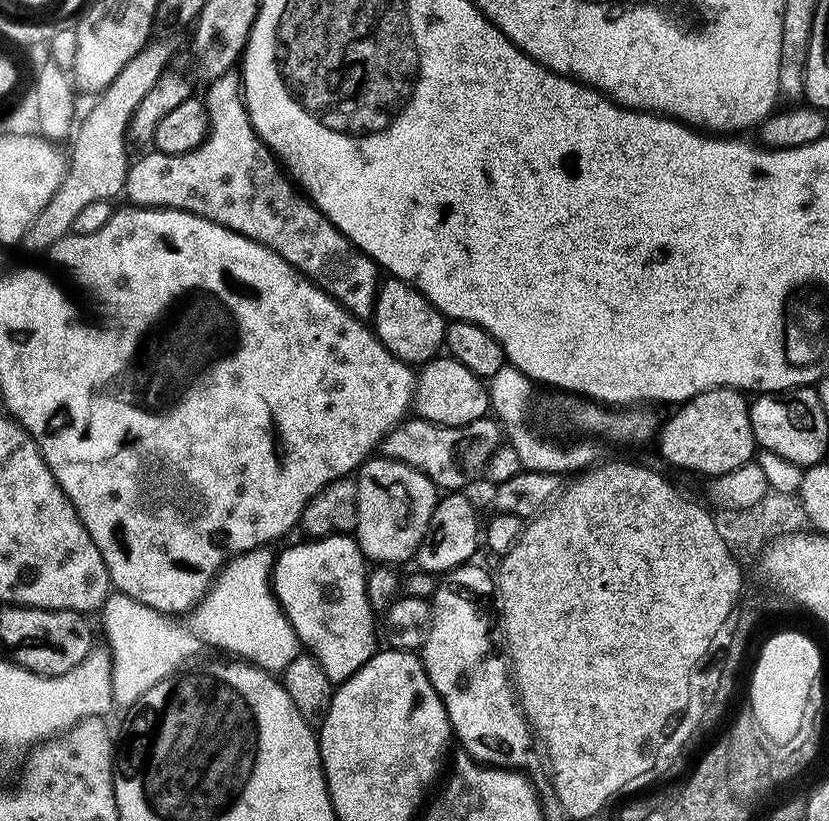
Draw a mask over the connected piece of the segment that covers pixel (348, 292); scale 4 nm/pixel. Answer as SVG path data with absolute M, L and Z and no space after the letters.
M226 71L211 81L212 88L206 95L208 106L208 136L197 148L186 154L171 156L155 150L145 151L131 161L123 195L129 196L138 208L180 208L221 224L224 228L272 248L290 266L317 284L322 291L335 298L341 306L357 318L368 318L376 307L378 265L365 252L355 248L300 191L287 171L282 170L271 150L264 144L248 116L242 95L242 80L235 71Z

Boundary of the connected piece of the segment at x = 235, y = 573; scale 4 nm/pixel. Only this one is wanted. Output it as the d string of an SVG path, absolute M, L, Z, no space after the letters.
M271 547L255 548L231 557L212 582L208 593L192 609L192 628L212 648L233 652L249 664L273 674L283 673L284 667L298 654L298 641L292 623L280 609L272 593Z

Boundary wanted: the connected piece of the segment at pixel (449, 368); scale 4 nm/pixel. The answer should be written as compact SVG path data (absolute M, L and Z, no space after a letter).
M441 354L419 369L416 378L414 412L421 420L460 428L464 424L485 419L489 415L489 389L485 381L470 370L466 370L462 362L453 360L447 354Z

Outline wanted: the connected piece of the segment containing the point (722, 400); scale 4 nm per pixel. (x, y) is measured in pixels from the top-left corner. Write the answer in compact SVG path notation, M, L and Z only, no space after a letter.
M709 384L701 387L672 425L666 440L667 451L692 472L719 474L737 470L755 461L762 451L756 429L754 400L739 384Z

